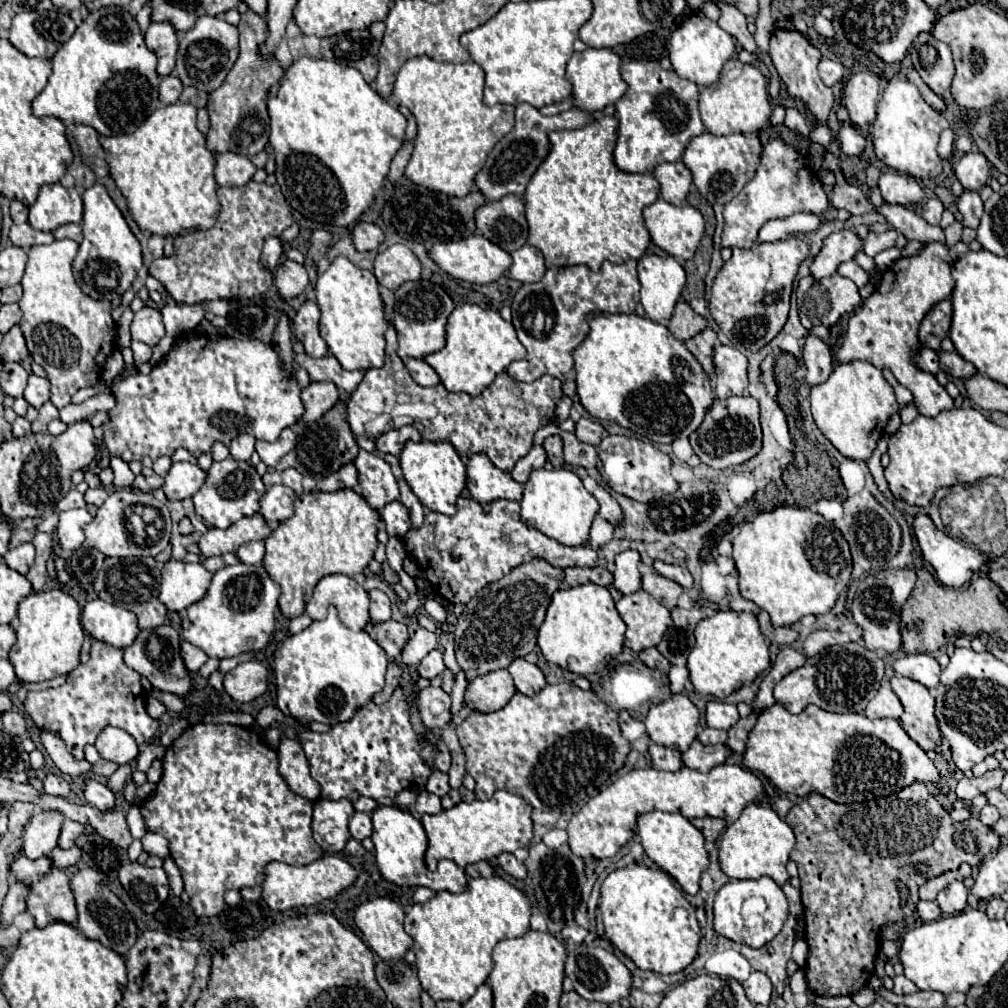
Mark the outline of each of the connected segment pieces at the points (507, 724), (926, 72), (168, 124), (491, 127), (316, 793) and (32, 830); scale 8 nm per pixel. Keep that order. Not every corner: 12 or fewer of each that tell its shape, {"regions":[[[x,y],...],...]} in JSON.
{"regions":[[[572,682],[472,712],[476,798],[582,808],[632,746]],[[922,32],[910,48],[920,78],[938,96],[954,78],[950,48]],[[196,106],[100,136],[142,230],[216,224],[214,154]],[[428,56],[394,98],[418,122],[404,172],[466,196],[514,106],[484,104],[484,70]],[[298,740],[278,746],[280,774],[288,786],[308,798],[320,798]],[[40,812],[24,832],[30,860],[58,846],[60,812]]]}

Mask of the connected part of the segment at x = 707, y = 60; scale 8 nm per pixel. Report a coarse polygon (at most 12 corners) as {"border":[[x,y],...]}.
{"border":[[702,12],[672,32],[680,78],[712,86],[734,38]]}

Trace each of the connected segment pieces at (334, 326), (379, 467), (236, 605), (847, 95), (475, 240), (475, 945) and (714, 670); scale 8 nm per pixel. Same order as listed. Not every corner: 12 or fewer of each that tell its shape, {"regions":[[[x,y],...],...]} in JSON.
{"regions":[[[338,256],[316,282],[320,334],[344,370],[384,364],[372,272]],[[360,448],[362,496],[372,508],[400,500],[396,478],[380,456]],[[262,564],[214,574],[182,638],[208,656],[258,652],[280,586]],[[856,72],[844,104],[856,128],[876,118],[880,96],[872,72]],[[480,234],[434,244],[430,256],[450,276],[496,282],[512,256]],[[472,878],[412,904],[404,930],[432,1000],[468,1002],[492,948],[530,930],[526,896]],[[752,612],[696,626],[688,656],[700,694],[722,700],[770,668]]]}

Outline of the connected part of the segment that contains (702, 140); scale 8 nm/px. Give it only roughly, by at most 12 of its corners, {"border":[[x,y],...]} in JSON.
{"border":[[704,132],[682,162],[712,204],[732,200],[760,164],[758,136]]}

